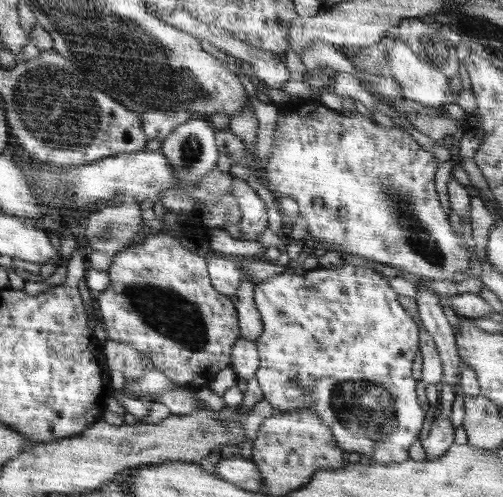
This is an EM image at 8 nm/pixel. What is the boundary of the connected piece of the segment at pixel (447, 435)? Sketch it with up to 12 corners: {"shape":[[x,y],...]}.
{"shape":[[437,411],[428,438],[426,460],[441,457],[454,442],[450,417]]}

